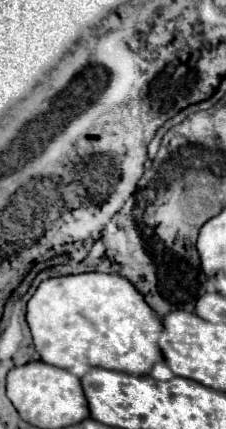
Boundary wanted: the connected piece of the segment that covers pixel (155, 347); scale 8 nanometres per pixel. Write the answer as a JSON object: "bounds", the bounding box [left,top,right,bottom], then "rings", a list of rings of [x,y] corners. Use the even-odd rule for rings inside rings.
{"bounds":[27,272,165,376],"rings":[[[85,272],[43,280],[27,304],[27,324],[33,334],[35,350],[41,354],[41,361],[51,366],[69,370],[79,360],[89,366],[127,372],[133,376],[147,376],[157,362],[163,362],[163,352],[159,346],[159,338],[165,332],[163,320],[157,318],[143,294],[119,274]]]}

